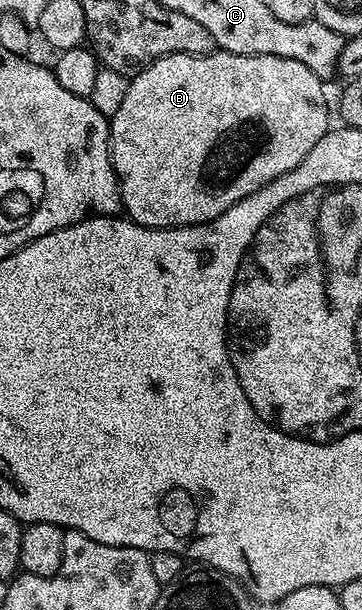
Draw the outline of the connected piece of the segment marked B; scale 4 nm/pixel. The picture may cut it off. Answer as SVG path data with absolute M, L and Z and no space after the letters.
M168 54L137 71L129 78L127 96L123 96L119 112L109 118L109 151L113 157L117 183L121 186L121 204L129 221L155 230L169 230L172 226L198 226L215 220L227 212L227 208L251 196L251 192L259 192L259 188L271 184L271 180L291 172L331 129L329 106L325 103L325 90L321 86L324 86L322 79L317 78L311 68L299 64L299 60L266 54Z

